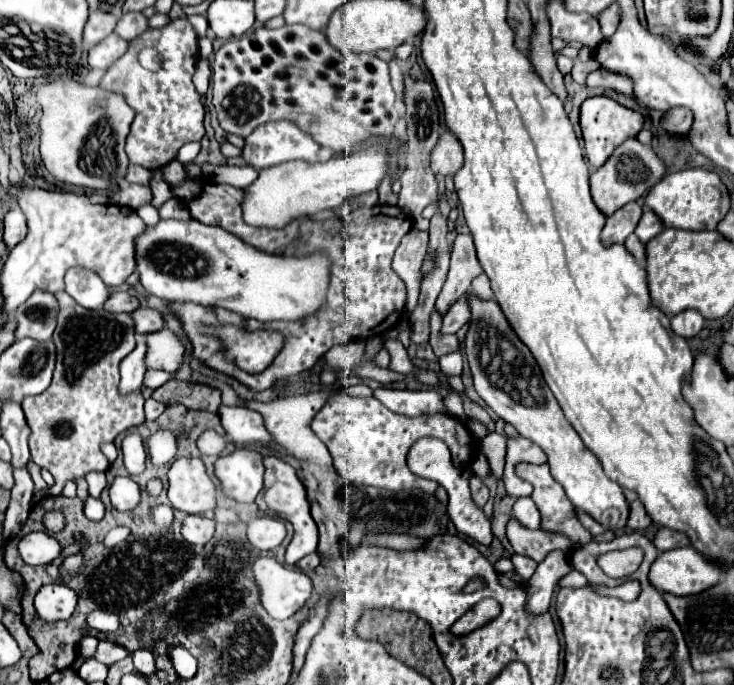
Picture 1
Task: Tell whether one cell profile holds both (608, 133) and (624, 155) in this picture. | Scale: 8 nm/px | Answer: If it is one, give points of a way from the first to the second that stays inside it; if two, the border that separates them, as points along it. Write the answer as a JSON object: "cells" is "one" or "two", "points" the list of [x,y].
{"cells":"two","points":[[594,169],[602,167],[622,143],[629,139],[635,139]]}

